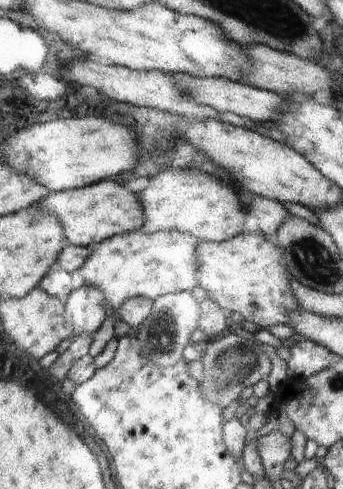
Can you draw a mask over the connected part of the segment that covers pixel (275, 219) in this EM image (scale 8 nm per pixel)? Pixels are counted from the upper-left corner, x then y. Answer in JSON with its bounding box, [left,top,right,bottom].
[250,197,290,240]

